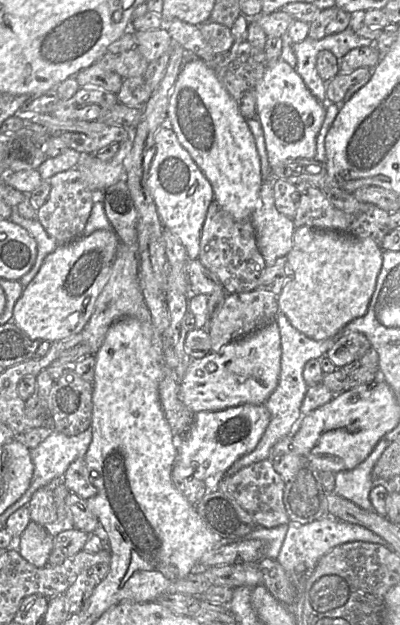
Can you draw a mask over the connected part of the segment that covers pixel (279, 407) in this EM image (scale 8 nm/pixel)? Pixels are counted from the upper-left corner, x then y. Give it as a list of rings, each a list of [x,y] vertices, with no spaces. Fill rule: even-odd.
[[[281,312],[276,315],[275,322],[280,332],[281,360],[277,387],[265,402],[270,414],[270,422],[256,447],[250,453],[235,461],[226,474],[233,474],[246,466],[268,459],[275,443],[286,435],[292,435],[302,418],[301,405],[308,389],[303,378],[305,364],[311,359],[326,356],[337,339],[313,340],[295,329]]]

